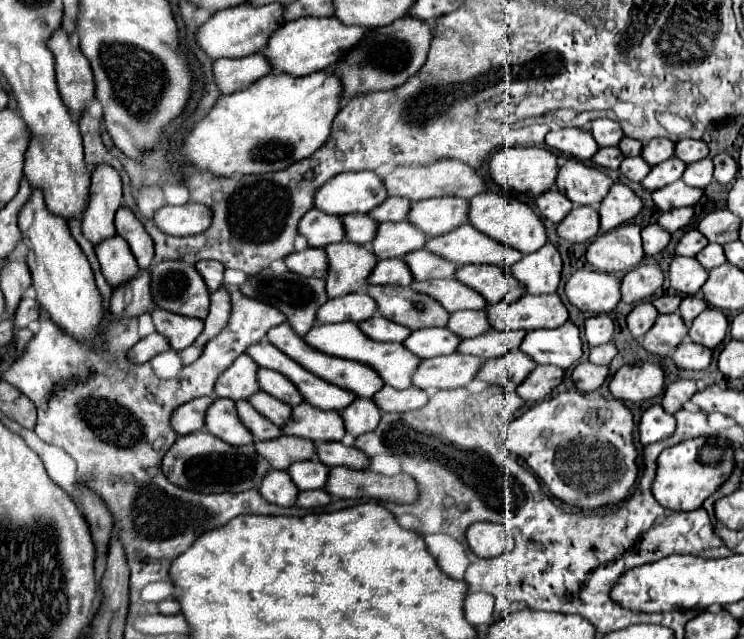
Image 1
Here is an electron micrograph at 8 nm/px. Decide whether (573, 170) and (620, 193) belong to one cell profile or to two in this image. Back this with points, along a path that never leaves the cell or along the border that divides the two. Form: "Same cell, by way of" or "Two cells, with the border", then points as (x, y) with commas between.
Two cells, with the border (598, 216), (598, 208), (600, 208), (600, 202), (606, 197), (606, 194), (608, 194), (609, 189), (612, 187), (612, 184), (615, 181)

